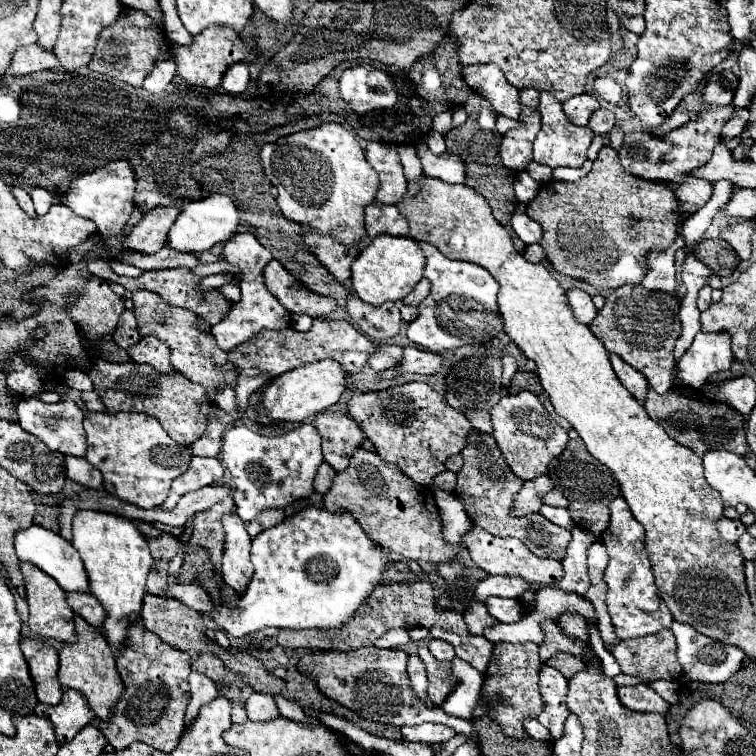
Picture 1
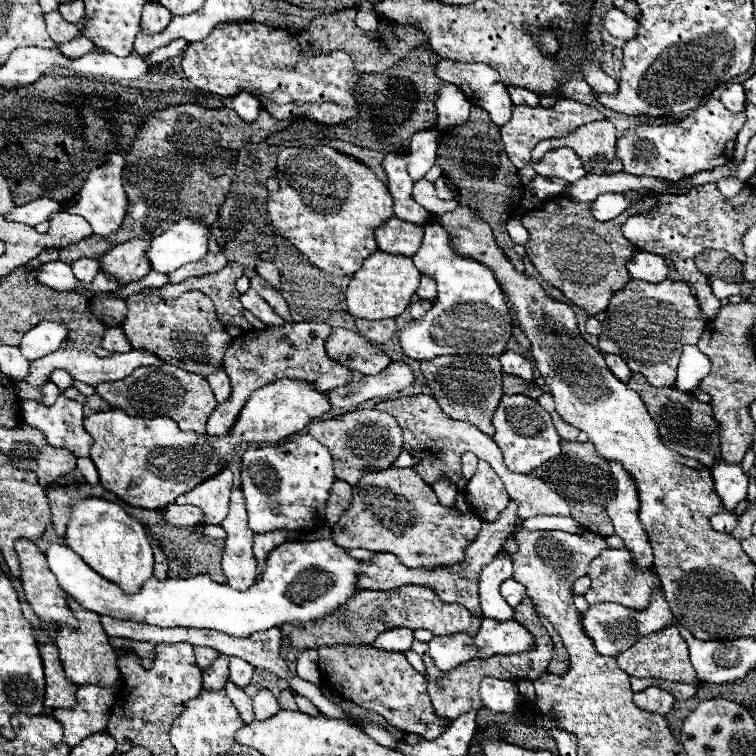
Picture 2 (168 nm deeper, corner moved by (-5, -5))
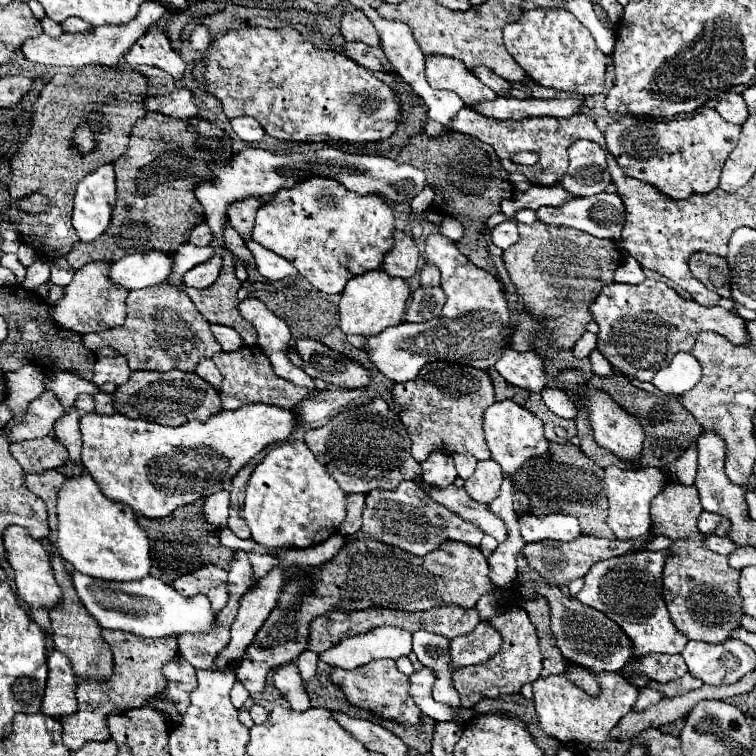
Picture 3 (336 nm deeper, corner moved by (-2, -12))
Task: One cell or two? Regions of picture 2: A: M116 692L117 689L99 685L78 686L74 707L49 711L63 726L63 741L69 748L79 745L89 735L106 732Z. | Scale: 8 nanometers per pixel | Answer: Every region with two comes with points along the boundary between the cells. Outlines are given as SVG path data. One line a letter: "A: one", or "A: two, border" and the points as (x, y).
A: one

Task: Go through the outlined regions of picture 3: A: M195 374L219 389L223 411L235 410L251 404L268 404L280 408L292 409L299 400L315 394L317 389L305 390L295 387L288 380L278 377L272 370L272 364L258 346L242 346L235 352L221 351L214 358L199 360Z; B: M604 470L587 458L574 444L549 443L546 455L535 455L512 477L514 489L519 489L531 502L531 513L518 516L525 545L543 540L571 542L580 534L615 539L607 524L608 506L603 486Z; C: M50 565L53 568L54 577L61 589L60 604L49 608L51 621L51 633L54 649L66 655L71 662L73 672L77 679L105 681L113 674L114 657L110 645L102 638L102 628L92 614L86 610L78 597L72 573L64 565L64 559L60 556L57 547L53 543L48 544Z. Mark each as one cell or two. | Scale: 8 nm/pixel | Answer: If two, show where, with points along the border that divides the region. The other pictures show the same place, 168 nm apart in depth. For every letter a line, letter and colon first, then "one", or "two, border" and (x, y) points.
A: two, border (211, 358), (222, 377), (219, 389)
B: two, border (530, 513), (571, 514), (577, 519), (581, 532)
C: one

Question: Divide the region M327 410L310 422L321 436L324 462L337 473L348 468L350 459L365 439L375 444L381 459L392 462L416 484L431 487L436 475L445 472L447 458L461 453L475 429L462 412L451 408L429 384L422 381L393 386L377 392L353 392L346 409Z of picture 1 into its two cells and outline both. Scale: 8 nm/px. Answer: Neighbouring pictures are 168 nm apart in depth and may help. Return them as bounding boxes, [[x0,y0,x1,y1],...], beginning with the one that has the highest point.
[[346,381,475,487],[310,410,366,473]]

